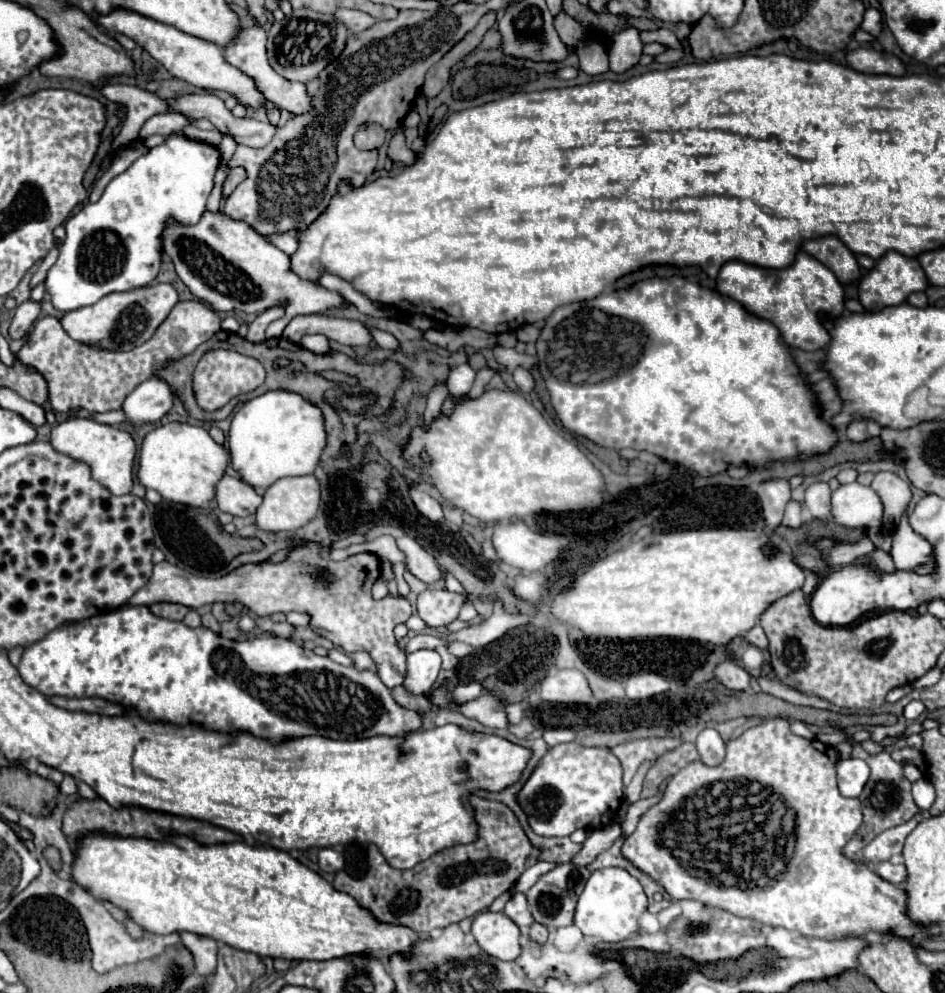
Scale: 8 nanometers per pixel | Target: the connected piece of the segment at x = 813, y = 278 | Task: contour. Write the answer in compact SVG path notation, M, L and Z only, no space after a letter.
M799 250L793 264L781 270L759 268L745 262L727 262L717 276L717 290L745 306L747 312L767 318L779 328L781 340L789 348L819 350L827 346L827 330L819 322L821 314L839 316L843 314L843 288L835 274L827 270L819 260Z

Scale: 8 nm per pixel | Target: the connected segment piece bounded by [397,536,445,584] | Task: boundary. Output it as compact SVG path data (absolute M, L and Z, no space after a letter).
M401 536L401 538L397 538L397 546L401 546L401 552L405 554L405 566L415 578L419 578L421 582L427 582L427 584L435 584L437 580L445 578L445 570L413 538Z

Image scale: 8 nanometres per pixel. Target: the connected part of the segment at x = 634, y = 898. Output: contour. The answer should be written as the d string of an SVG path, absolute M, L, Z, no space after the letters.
M601 868L591 874L579 896L575 924L585 936L599 936L605 942L621 942L629 938L629 934L637 932L637 918L645 910L647 896L637 878L633 878L627 870L621 868Z

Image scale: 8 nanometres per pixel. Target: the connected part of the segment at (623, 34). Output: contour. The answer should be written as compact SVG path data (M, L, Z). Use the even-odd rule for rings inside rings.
M625 28L609 38L609 66L613 72L621 74L635 66L641 58L641 40L637 28Z

